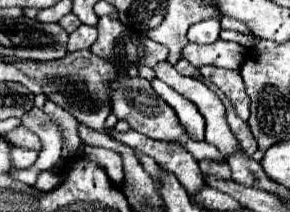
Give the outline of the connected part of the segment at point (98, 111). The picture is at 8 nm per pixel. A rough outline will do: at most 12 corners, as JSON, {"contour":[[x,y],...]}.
{"contour":[[90,50],[42,62],[48,100],[112,136],[106,82],[118,70]]}

